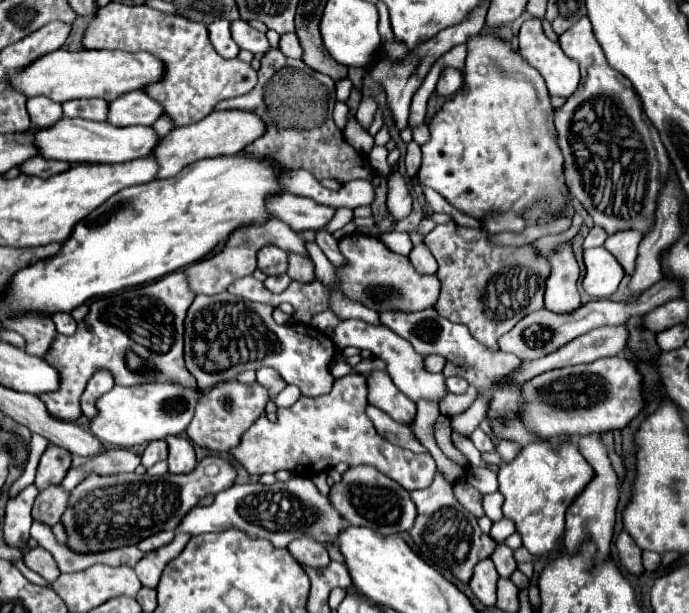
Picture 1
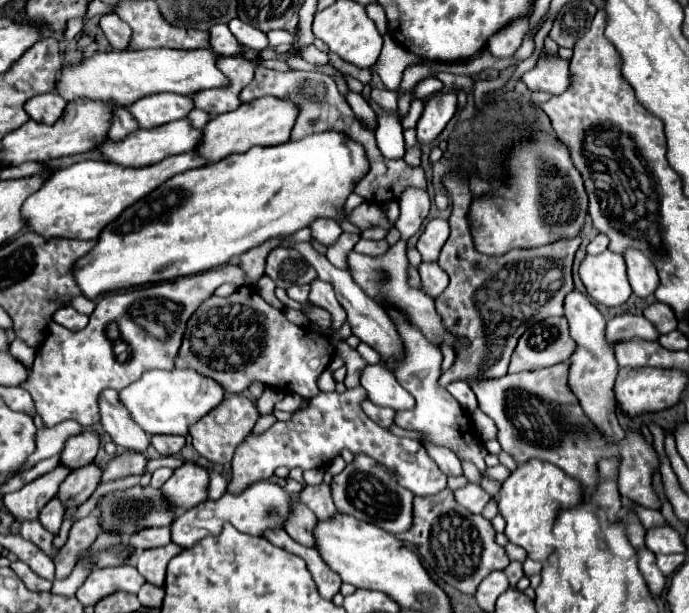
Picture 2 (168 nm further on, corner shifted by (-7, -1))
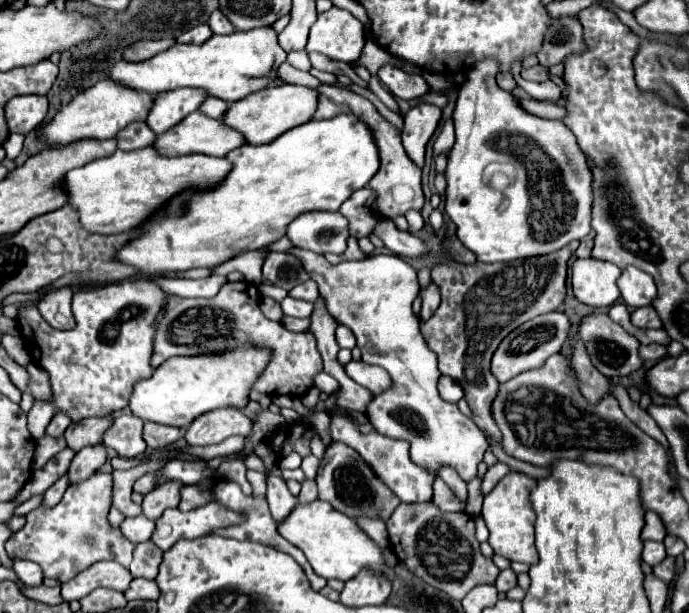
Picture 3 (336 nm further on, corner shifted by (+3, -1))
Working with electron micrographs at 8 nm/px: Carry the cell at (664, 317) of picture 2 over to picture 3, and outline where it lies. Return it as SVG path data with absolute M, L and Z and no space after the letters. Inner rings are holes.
M642 306L642 308L636 308L630 316L632 324L638 326L638 328L662 328L660 324L660 316L656 314L656 310L652 306Z

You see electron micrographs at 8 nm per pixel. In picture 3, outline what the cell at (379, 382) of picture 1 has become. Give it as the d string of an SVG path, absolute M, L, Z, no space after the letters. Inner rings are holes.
M352 360L344 366L344 370L354 382L368 388L372 392L372 396L378 396L378 394L386 392L388 388L392 388L392 380L390 380L388 372L384 372L384 368L368 366L364 362L354 362Z

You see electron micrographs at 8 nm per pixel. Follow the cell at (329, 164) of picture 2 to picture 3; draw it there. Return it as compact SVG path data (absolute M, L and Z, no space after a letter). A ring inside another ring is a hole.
M352 114L336 116L332 120L306 122L284 132L270 144L240 146L226 154L232 162L224 180L210 188L186 188L160 206L138 230L136 238L122 244L114 260L136 268L138 276L154 278L166 272L184 272L192 268L214 268L242 252L270 246L286 234L288 224L302 212L326 210L336 212L352 192L364 188L376 174L380 160L376 146L372 144L372 132L366 124L360 124Z

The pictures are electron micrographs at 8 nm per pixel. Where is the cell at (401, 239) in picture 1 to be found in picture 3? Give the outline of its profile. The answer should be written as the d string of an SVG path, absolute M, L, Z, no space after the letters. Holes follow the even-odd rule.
M294 248L292 254L308 268L320 294L328 300L332 316L352 328L358 348L362 350L362 360L384 368L394 382L390 392L374 396L368 404L366 416L376 432L388 438L408 440L410 456L416 464L432 472L436 472L440 464L448 464L462 480L472 480L488 442L482 430L468 420L456 404L442 400L436 390L440 378L438 356L420 334L420 322L412 312L412 302L420 290L416 270L394 254L374 254L358 262L340 262L338 266L332 266L324 256L308 250Z

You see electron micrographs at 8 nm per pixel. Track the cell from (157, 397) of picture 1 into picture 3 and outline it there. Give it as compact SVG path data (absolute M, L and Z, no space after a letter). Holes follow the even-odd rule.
M256 346L236 348L224 356L174 356L158 366L150 378L134 384L128 408L136 418L164 426L188 426L196 416L220 406L244 408L252 380L264 370L266 362L268 350Z

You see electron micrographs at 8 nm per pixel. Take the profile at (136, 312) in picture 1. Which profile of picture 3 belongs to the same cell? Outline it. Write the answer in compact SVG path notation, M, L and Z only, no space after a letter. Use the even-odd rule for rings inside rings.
M122 280L116 284L106 284L102 288L82 288L74 294L74 318L76 328L72 330L56 330L52 328L38 312L38 308L24 308L18 316L18 326L22 338L30 342L32 360L48 372L52 398L50 400L34 400L32 410L28 412L28 430L34 440L44 436L44 428L52 420L56 412L64 412L72 418L72 422L90 418L90 416L108 416L112 412L122 410L128 404L128 396L132 392L132 384L136 378L144 378L152 374L150 358L154 352L154 336L158 324L166 312L168 294L154 280Z

